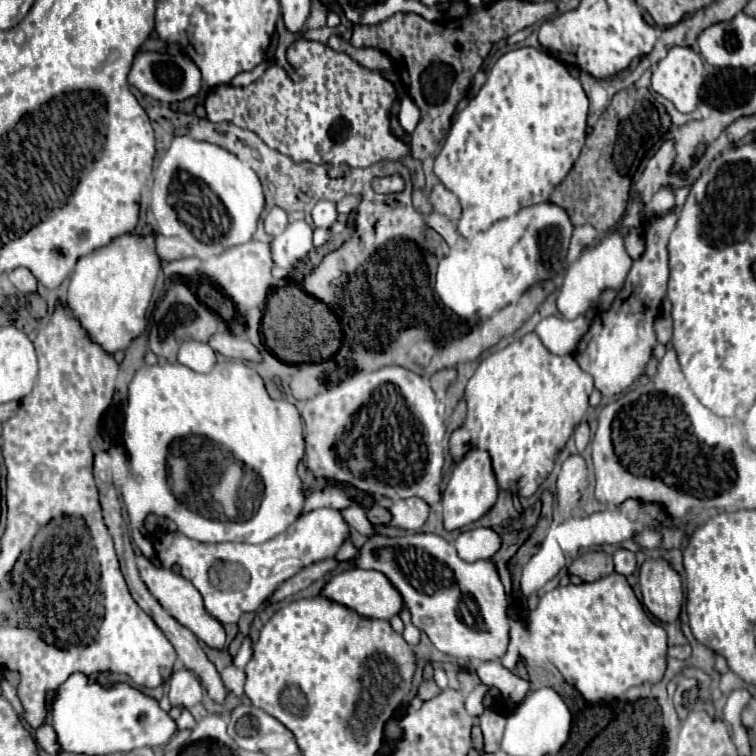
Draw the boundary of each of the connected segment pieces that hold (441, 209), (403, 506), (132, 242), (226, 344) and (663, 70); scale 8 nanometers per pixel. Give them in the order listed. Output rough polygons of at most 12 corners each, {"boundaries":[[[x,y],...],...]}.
{"boundaries":[[[442,183],[428,195],[438,213],[460,219],[462,205]],[[422,499],[396,501],[388,527],[418,531],[430,507]],[[154,233],[80,257],[68,307],[108,353],[146,329]],[[214,333],[208,345],[240,361],[260,361],[260,351],[246,339]],[[672,47],[635,86],[654,89],[682,113],[716,111],[724,125],[736,109],[700,99],[704,65],[692,47]]]}

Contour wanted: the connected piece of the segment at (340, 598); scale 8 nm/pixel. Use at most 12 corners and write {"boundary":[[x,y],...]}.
{"boundary":[[346,569],[322,597],[362,617],[390,619],[404,607],[378,571]]}

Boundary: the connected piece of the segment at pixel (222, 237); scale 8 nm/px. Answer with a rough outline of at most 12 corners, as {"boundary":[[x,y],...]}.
{"boundary":[[176,137],[154,173],[158,233],[210,255],[250,241],[258,175]]}

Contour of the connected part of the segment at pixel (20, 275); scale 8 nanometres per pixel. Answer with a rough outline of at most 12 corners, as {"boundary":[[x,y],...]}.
{"boundary":[[14,269],[12,285],[22,293],[36,291],[36,277],[28,269]]}

